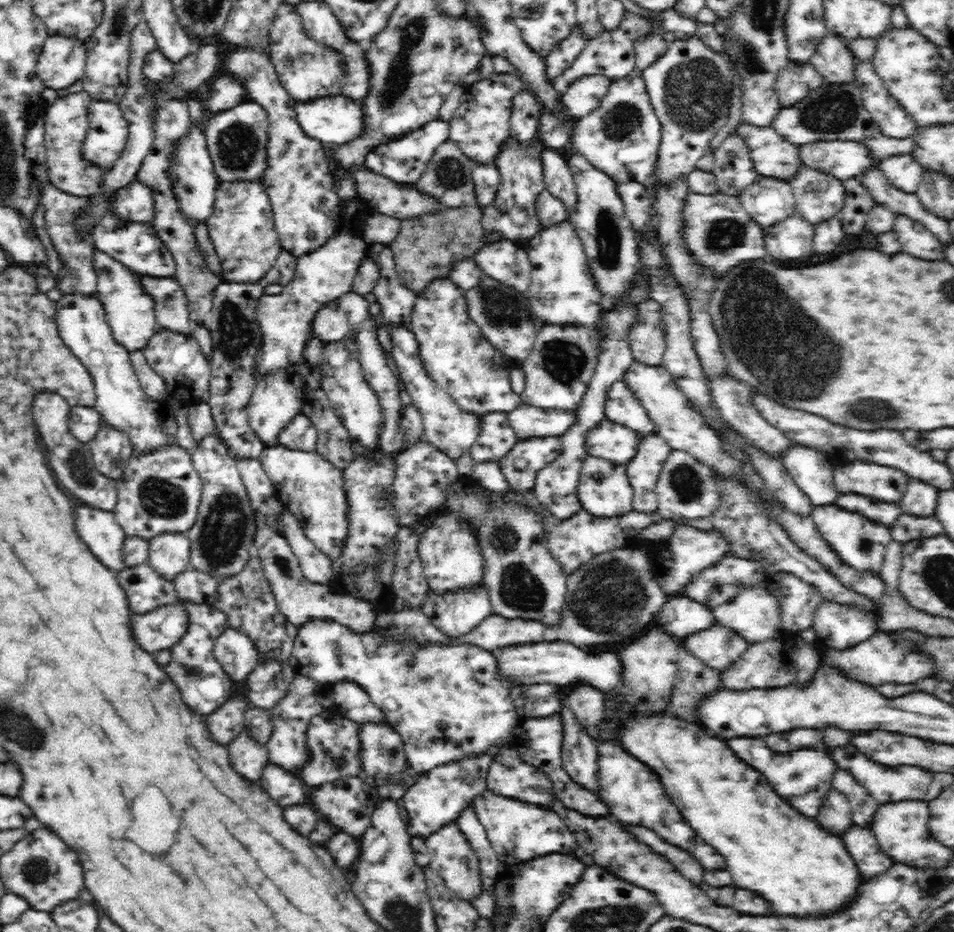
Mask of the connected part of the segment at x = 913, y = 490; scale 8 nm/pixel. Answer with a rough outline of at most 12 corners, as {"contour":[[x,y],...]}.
{"contour":[[910,480],[900,498],[904,512],[935,514],[937,492],[926,482]]}

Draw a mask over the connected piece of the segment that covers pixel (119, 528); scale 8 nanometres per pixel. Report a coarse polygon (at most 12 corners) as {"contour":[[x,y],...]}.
{"contour":[[82,506],[80,534],[106,567],[130,568],[113,511]]}

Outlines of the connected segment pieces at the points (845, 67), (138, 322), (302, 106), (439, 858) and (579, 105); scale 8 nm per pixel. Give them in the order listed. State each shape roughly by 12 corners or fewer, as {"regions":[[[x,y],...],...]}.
{"regions":[[[836,33],[810,62],[828,83],[854,82],[855,54]],[[100,249],[95,291],[115,339],[143,349],[159,328],[143,275]],[[343,95],[298,102],[307,135],[343,146],[366,136],[362,104]],[[456,823],[425,843],[428,868],[474,902],[484,890],[481,862]],[[588,74],[570,85],[563,105],[571,118],[594,110],[613,80]]]}

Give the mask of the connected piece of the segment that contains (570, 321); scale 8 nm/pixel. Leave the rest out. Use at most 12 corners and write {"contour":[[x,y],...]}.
{"contour":[[570,221],[527,241],[529,310],[548,325],[601,320]]}

